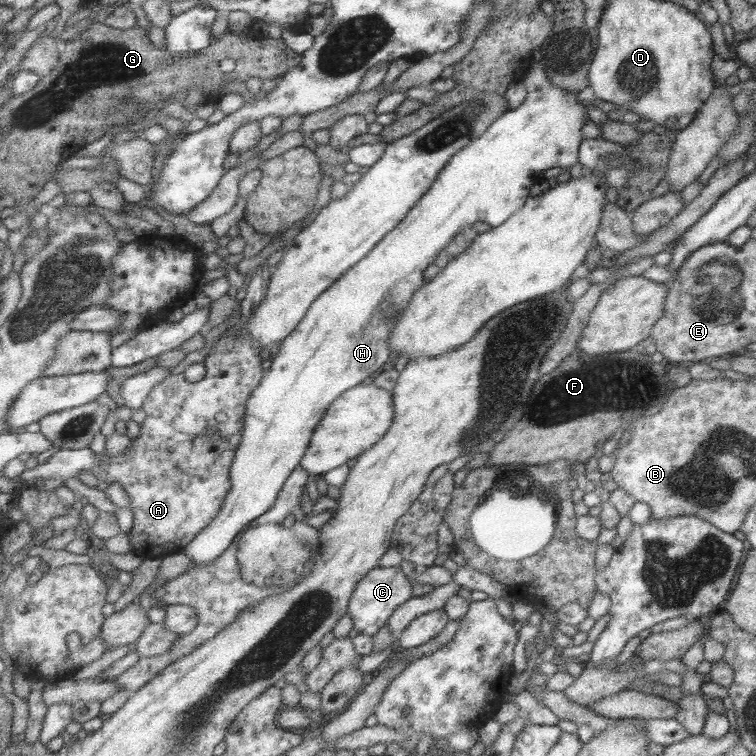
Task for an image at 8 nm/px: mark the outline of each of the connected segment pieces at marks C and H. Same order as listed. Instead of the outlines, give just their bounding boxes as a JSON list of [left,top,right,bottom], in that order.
[[348,566,414,637],[183,61,587,569]]

